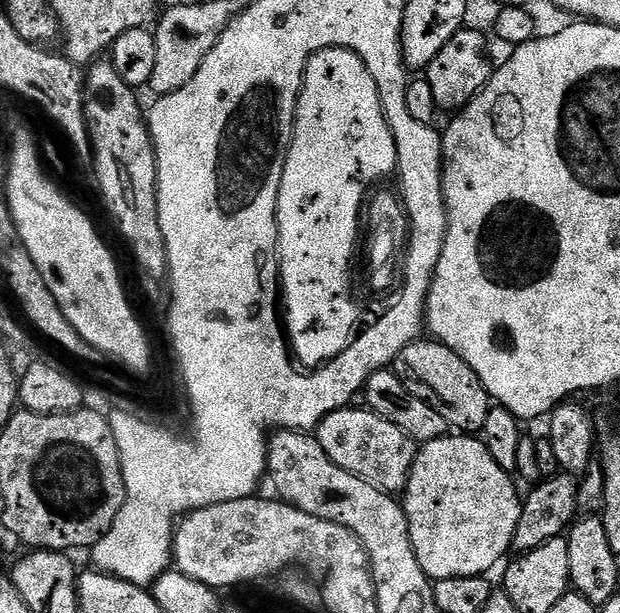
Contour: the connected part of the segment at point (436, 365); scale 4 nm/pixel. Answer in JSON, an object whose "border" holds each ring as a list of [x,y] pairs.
{"border":[[[418,338],[402,350],[399,358],[395,358],[391,371],[407,390],[411,390],[411,394],[415,394],[415,398],[423,398],[435,414],[443,414],[450,429],[461,434],[477,434],[483,422],[487,422],[491,407],[489,392],[483,382],[479,382],[475,370],[471,370],[471,366],[467,366],[467,362],[463,362],[463,358],[446,344],[432,338]]]}

